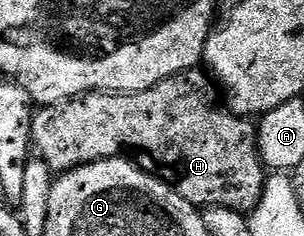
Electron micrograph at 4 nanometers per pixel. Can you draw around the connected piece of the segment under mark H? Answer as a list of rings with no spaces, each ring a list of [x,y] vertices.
[[[196,67],[181,71],[145,91],[84,93],[82,97],[42,106],[32,118],[34,152],[56,174],[110,157],[128,157],[152,177],[166,181],[190,205],[225,207],[244,215],[250,214],[257,207],[269,176],[259,154],[257,125],[254,120],[238,117],[224,107],[220,98],[219,101],[215,98],[215,89],[217,93],[216,82],[202,68]]]

